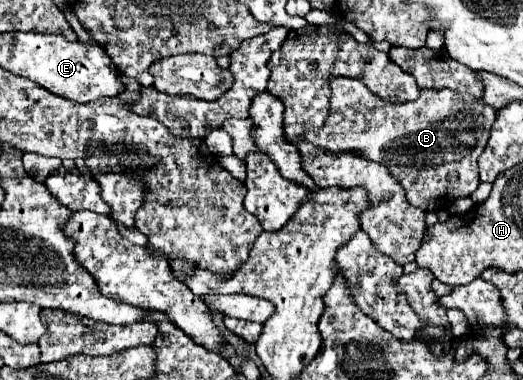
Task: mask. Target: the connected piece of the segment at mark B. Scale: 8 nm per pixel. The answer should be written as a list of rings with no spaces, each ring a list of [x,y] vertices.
[[[332,79],[332,113],[326,125],[304,137],[332,153],[354,151],[370,161],[388,165],[406,189],[406,199],[422,211],[450,209],[454,199],[468,197],[480,185],[478,157],[484,151],[496,109],[482,99],[456,91],[422,91],[412,103],[384,103],[362,81]]]

